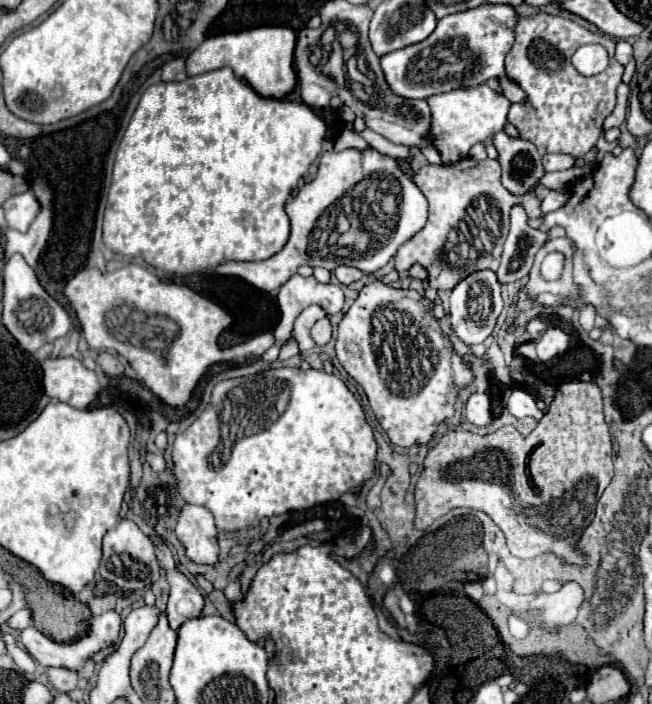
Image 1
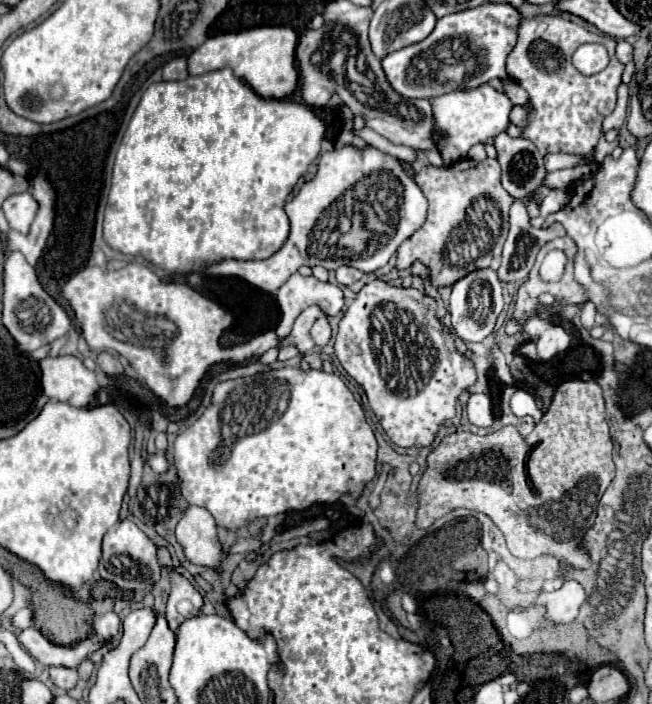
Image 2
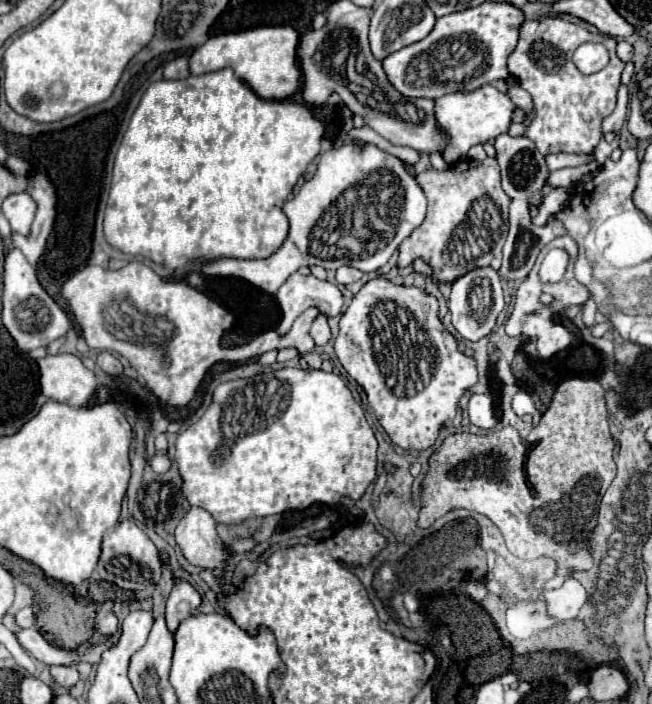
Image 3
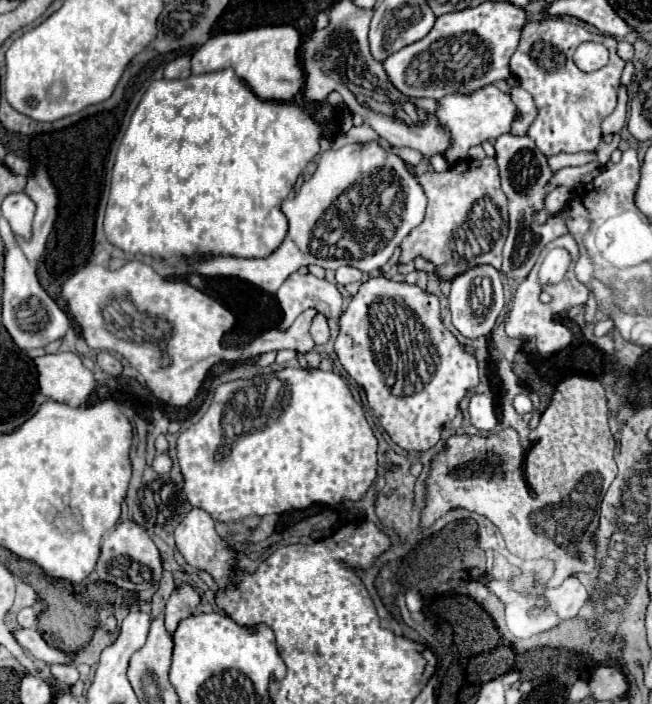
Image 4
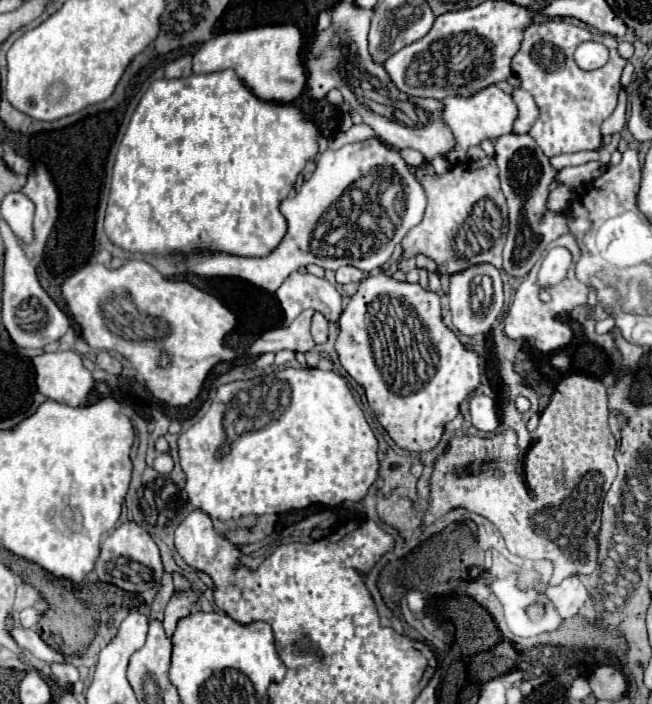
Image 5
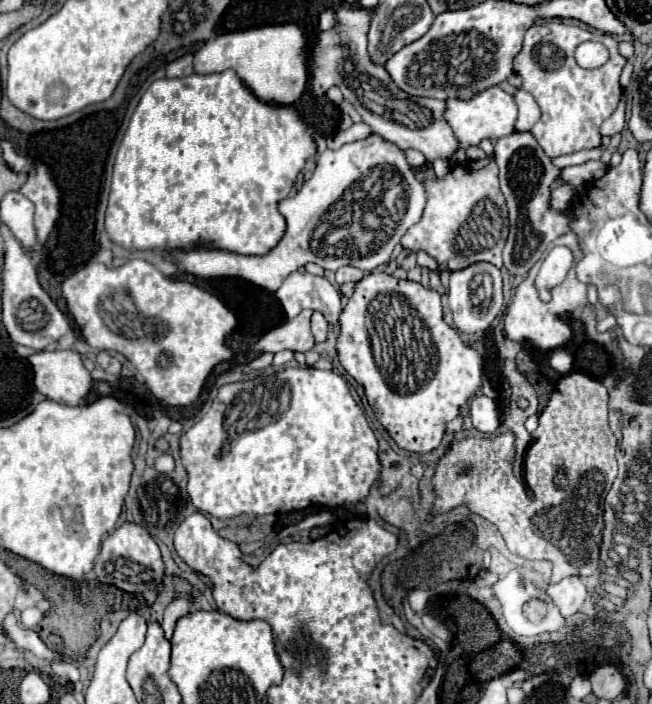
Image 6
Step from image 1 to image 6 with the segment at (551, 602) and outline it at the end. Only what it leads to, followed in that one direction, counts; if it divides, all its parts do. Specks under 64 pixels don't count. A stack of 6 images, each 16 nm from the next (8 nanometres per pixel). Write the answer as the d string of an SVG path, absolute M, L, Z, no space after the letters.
M570 576L570 578L560 580L558 584L550 584L546 594L560 608L560 612L568 618L576 614L586 600L586 588L578 576Z

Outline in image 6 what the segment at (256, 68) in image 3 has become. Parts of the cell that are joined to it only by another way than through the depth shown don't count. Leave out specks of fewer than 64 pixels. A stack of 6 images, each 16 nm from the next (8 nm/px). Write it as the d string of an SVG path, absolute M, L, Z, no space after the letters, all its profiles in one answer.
M278 24L228 32L208 40L196 52L194 70L196 74L214 74L232 68L256 98L266 104L292 106L304 92L308 92L308 60L304 60L308 40L308 30L300 24Z

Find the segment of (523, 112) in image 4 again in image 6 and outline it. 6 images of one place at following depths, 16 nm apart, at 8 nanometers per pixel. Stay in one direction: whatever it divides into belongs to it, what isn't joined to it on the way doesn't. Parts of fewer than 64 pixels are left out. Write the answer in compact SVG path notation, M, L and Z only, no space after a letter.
M518 90L516 92L516 104L518 104L518 120L516 120L516 132L524 132L524 130L530 130L532 124L536 120L540 120L540 108L536 104L536 100L524 92L524 90Z

